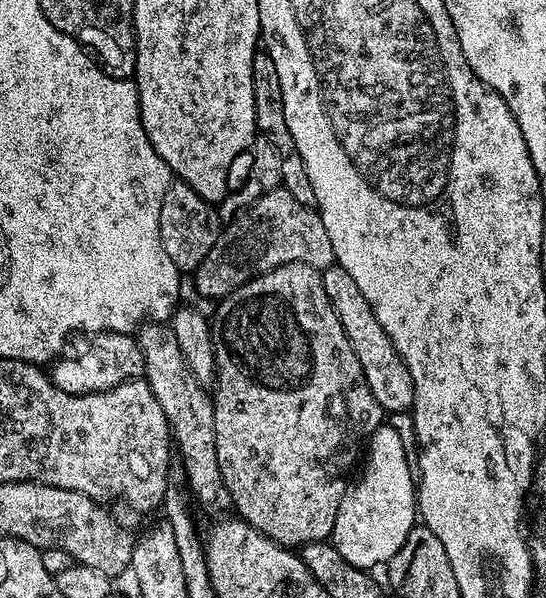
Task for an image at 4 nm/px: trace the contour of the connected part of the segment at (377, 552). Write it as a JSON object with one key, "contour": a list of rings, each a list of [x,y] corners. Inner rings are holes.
{"contour":[[[390,425],[378,427],[365,447],[363,476],[348,486],[347,492],[341,497],[341,505],[337,509],[337,521],[331,530],[330,542],[335,544],[337,553],[349,561],[349,565],[360,567],[370,572],[371,567],[382,568],[390,563],[393,553],[405,545],[405,537],[417,526],[417,479],[413,474],[413,463],[407,460],[407,447],[399,436],[399,431]]]}

